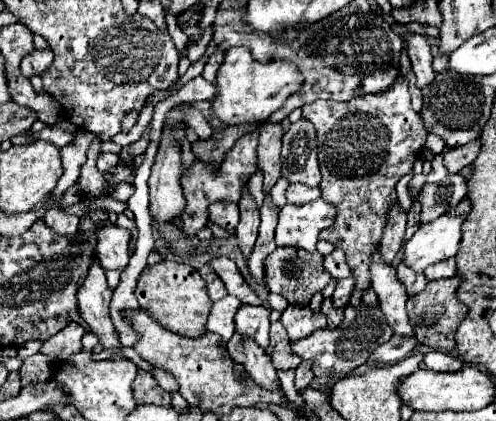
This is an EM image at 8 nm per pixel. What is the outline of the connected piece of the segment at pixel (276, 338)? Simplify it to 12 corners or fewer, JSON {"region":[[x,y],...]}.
{"region":[[279,321],[271,323],[267,355],[275,369],[295,369],[301,357]]}

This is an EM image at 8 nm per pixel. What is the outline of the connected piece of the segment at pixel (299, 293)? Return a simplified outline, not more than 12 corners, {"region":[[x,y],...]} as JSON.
{"region":[[277,247],[265,285],[291,305],[309,305],[331,275],[321,253]]}

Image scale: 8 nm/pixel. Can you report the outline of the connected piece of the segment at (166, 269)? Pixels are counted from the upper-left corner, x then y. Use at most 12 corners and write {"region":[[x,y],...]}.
{"region":[[147,267],[135,297],[181,337],[201,337],[213,307],[197,269]]}

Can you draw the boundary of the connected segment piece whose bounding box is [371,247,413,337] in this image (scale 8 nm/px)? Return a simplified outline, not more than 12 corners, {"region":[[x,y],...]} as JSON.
{"region":[[371,257],[371,287],[391,329],[413,337],[407,291],[393,265]]}

